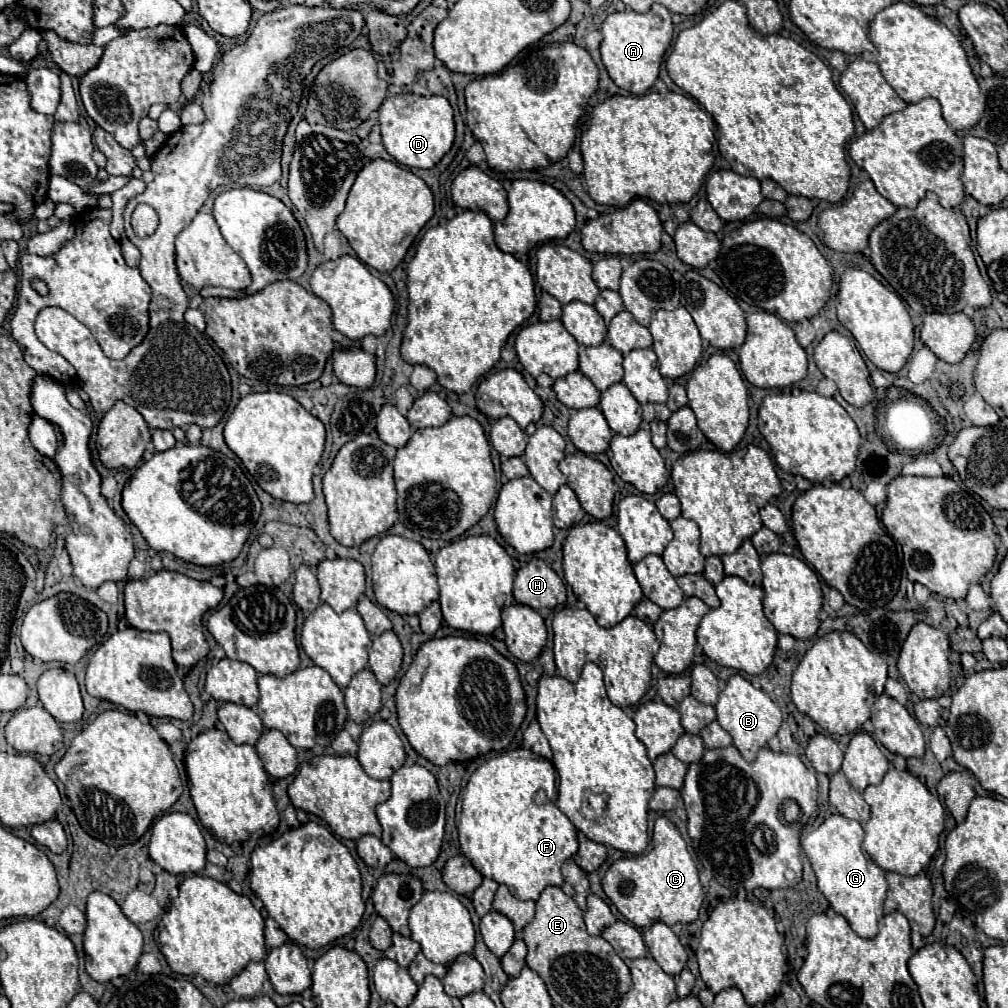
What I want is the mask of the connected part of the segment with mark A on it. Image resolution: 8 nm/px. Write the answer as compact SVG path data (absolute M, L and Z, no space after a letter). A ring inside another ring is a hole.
M653 5L647 13L635 11L613 13L603 21L601 33L603 33L601 59L615 85L633 95L647 93L653 87L655 79L659 77L663 55L673 39L671 13L663 5Z

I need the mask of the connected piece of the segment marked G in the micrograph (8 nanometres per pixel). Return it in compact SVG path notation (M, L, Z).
M833 813L801 841L803 851L815 871L817 887L829 901L831 909L843 915L859 937L873 939L879 933L877 923L883 917L887 881L885 871L861 851L861 843L863 843L863 827L857 821L847 819L839 813Z

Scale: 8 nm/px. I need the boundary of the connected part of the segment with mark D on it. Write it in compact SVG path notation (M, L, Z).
M401 93L387 97L379 107L381 137L387 153L401 165L431 169L451 149L455 139L453 109L445 97L421 97L415 93Z

